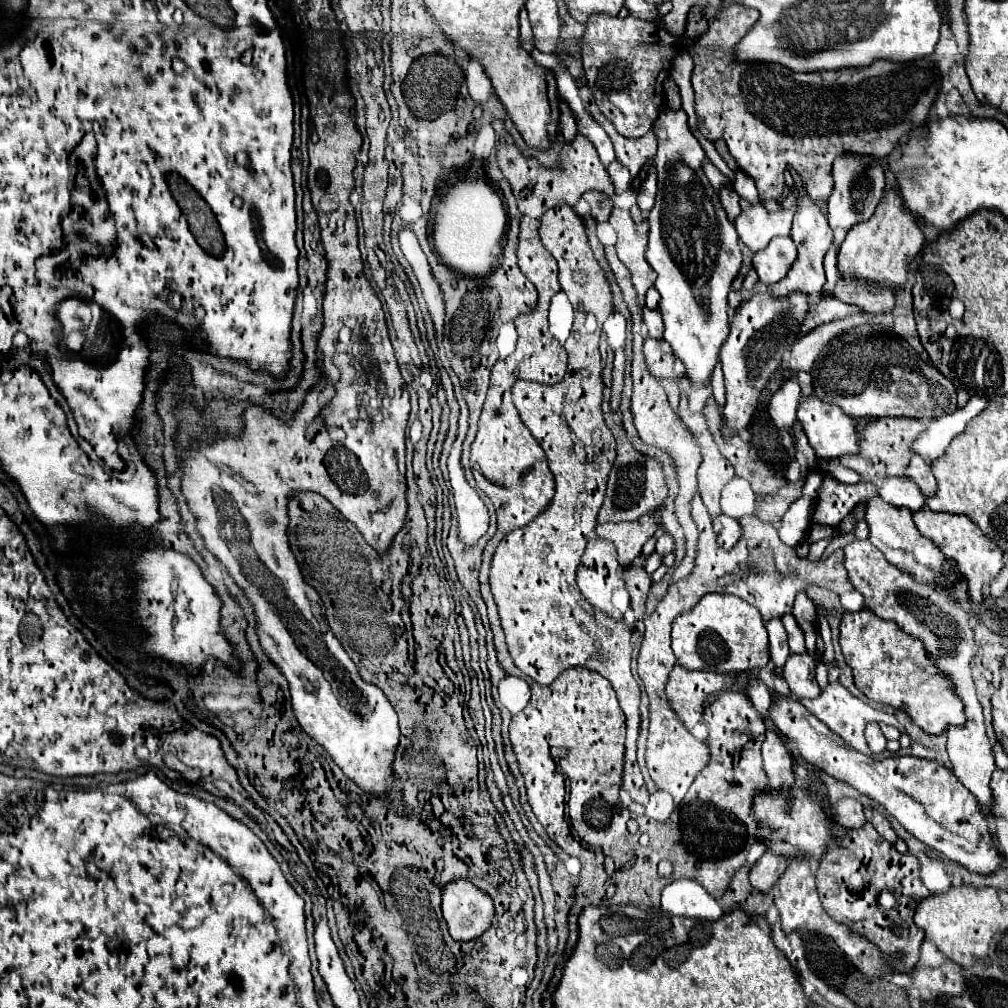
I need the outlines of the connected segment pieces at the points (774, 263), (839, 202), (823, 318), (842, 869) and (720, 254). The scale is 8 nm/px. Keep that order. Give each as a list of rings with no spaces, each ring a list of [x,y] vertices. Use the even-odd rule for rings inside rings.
[[[776,238],[764,250],[754,254],[752,266],[760,282],[766,286],[772,286],[788,274],[794,260],[796,260],[794,242],[790,238]]]
[[[842,156],[834,160],[834,192],[828,198],[828,224],[830,228],[842,228],[842,230],[850,230],[852,226],[866,222],[880,198],[882,198],[882,190],[884,190],[884,168],[880,166],[882,162],[868,162],[866,158],[852,158],[852,156]]]
[[[820,300],[818,304],[812,304],[808,312],[808,320],[804,320],[804,332],[810,332],[816,326],[822,326],[832,320],[842,320],[854,314],[864,314],[864,308],[850,306],[840,300]]]
[[[868,822],[860,830],[848,830],[846,836],[836,838],[834,844],[828,846],[828,852],[820,860],[816,880],[824,910],[832,918],[870,938],[882,952],[908,956],[908,962],[896,962],[898,972],[910,973],[915,968],[924,932],[914,924],[914,912],[908,912],[908,904],[916,908],[930,892],[920,882],[920,864],[914,856],[898,854]]]
[[[666,110],[660,114],[652,126],[652,132],[658,140],[658,152],[654,158],[658,174],[658,196],[656,204],[650,210],[650,240],[646,250],[646,260],[658,274],[656,290],[660,292],[658,310],[664,318],[664,340],[672,346],[674,356],[684,364],[686,378],[692,386],[704,384],[712,378],[712,370],[720,360],[720,348],[728,338],[730,322],[726,314],[726,294],[732,288],[732,280],[740,272],[742,252],[738,246],[738,236],[734,224],[726,218],[726,212],[718,200],[716,190],[708,184],[702,174],[702,164],[706,154],[698,140],[694,140],[688,128],[688,116],[682,110]]]

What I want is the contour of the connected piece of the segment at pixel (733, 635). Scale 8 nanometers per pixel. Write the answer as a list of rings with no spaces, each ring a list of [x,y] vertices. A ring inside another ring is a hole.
[[[706,594],[692,610],[680,614],[672,624],[672,650],[686,670],[704,672],[744,672],[762,668],[768,662],[768,634],[760,612],[738,596]]]

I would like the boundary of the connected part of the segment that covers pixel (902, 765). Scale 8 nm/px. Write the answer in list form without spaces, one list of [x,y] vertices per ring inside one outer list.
[[[772,694],[772,706],[768,710],[768,716],[774,720],[778,732],[782,736],[786,736],[788,740],[792,740],[800,752],[800,756],[814,764],[816,768],[824,770],[826,774],[854,786],[860,794],[872,798],[874,802],[878,802],[890,816],[894,816],[912,836],[916,836],[920,842],[924,842],[926,846],[942,852],[946,858],[966,866],[972,872],[982,872],[982,874],[990,874],[996,872],[1000,866],[1000,852],[996,842],[992,840],[990,834],[990,824],[988,820],[980,814],[978,806],[976,806],[976,798],[972,792],[968,792],[960,780],[956,780],[956,776],[944,768],[942,764],[934,762],[934,760],[922,760],[916,756],[904,756],[904,758],[888,758],[888,760],[874,760],[866,754],[860,754],[852,748],[848,748],[844,744],[844,740],[840,740],[840,736],[836,736],[832,730],[828,730],[816,716],[812,716],[798,700],[790,698],[790,696],[782,696],[782,694]]]

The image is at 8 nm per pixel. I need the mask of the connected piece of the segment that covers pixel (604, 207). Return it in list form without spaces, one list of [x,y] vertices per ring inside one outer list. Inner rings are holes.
[[[590,190],[582,196],[590,204],[590,214],[596,222],[606,222],[612,212],[612,200],[606,194],[600,194],[596,190]]]

